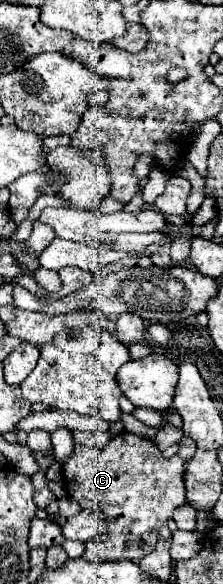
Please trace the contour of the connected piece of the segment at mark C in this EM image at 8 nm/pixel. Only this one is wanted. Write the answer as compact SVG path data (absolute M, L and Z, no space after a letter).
M122 431L102 449L82 447L76 443L74 455L62 465L62 481L70 499L82 509L100 515L106 523L106 533L86 543L84 557L88 561L118 561L128 559L138 563L156 547L156 533L164 527L176 507L186 503L184 471L188 459L196 453L196 443L182 437L180 451L164 459L160 449L144 437Z

